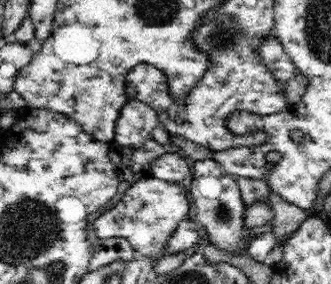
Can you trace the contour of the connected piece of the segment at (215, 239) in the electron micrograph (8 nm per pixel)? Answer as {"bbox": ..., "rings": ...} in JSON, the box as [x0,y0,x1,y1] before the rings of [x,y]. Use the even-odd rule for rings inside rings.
{"bbox":[191,159,255,257],"rings":[[[212,159],[195,160],[193,169],[195,171],[192,173],[191,195],[193,196],[193,203],[197,211],[196,221],[203,224],[209,243],[213,243],[217,249],[221,249],[225,253],[233,253],[231,257],[249,254],[248,251],[251,242],[255,237],[252,240],[247,240],[249,239],[249,235],[251,235],[251,227],[246,221],[248,205],[244,202],[241,195],[238,180],[234,176],[229,175],[219,163]]]}

